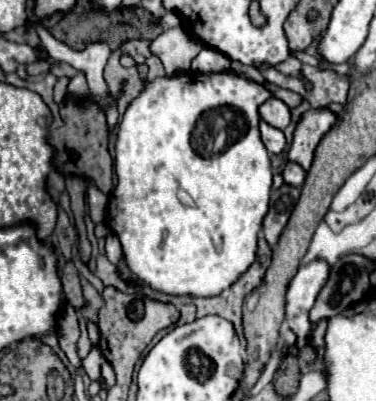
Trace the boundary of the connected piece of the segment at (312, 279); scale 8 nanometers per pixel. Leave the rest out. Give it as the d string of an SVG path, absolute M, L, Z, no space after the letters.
M311 260L309 264L297 270L295 278L289 282L287 288L287 322L297 336L297 356L305 364L313 364L317 360L317 348L311 344L313 324L309 320L309 310L315 304L315 298L323 288L323 282L327 282L329 270L331 266L327 260Z

